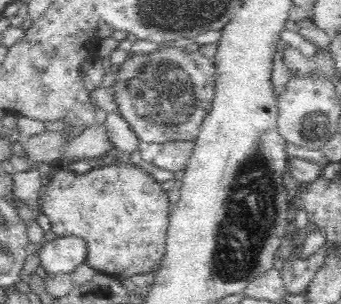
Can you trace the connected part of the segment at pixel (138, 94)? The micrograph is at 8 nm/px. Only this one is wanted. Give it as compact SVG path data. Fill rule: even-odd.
M168 47L151 54L131 55L120 66L117 79L111 87L113 97L120 104L120 114L132 125L139 141L165 143L196 138L201 120L209 109L213 95L213 59L182 48Z

